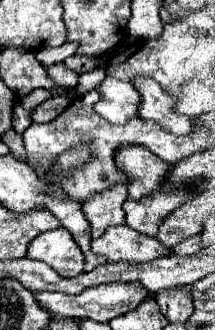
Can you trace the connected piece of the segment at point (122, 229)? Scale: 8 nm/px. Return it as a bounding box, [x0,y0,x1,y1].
[91,226,171,262]

